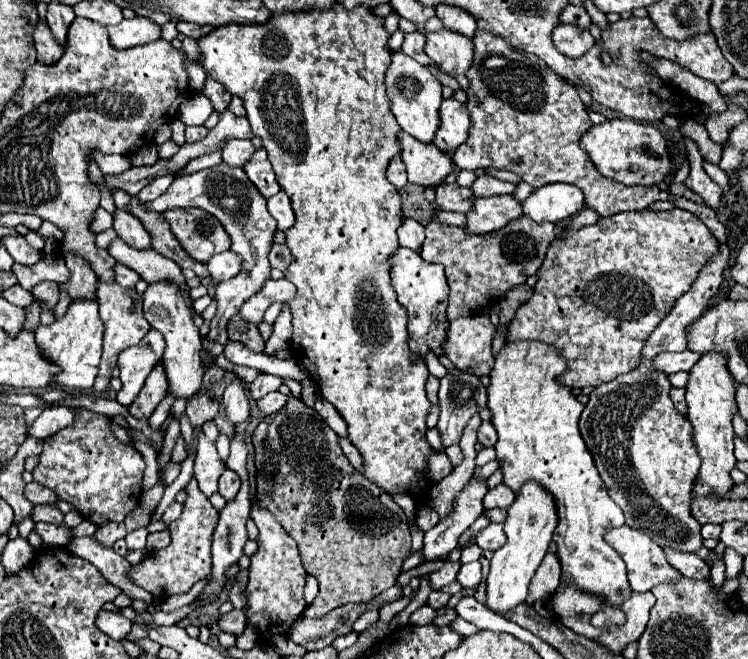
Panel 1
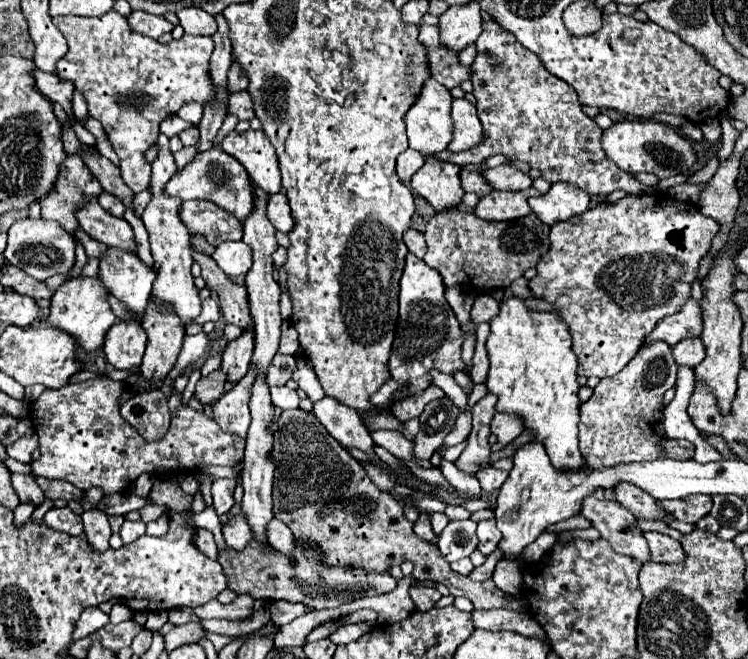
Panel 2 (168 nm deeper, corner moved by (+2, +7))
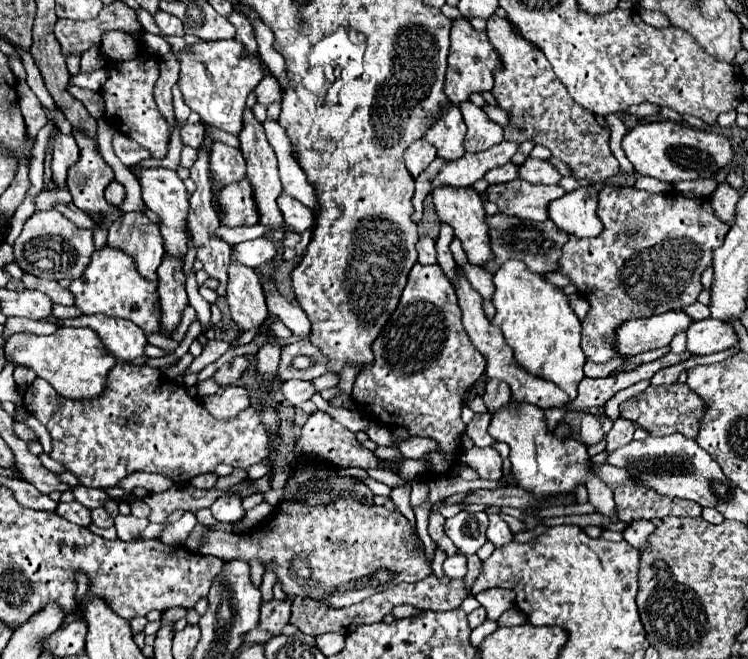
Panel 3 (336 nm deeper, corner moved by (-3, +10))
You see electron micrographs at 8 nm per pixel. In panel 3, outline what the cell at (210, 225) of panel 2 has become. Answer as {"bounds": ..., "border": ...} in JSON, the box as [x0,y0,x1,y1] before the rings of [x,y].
{"bounds":[216,178,260,226],"border":[[[248,178],[226,186],[220,192],[220,198],[216,198],[216,202],[222,208],[224,226],[250,226],[260,220]]]}

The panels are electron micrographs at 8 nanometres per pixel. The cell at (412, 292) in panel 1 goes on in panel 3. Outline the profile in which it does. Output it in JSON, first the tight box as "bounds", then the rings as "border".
{"bounds":[352,262,486,476],"border":[[[416,262],[412,266],[398,308],[392,312],[382,332],[374,340],[372,352],[374,362],[358,372],[352,390],[352,398],[356,402],[358,412],[362,412],[368,420],[382,422],[386,426],[392,424],[396,428],[406,428],[410,436],[432,438],[438,444],[440,452],[430,452],[422,456],[428,464],[428,472],[436,476],[450,472],[450,468],[458,462],[458,456],[462,454],[460,438],[466,430],[466,424],[460,420],[460,412],[464,406],[462,392],[468,390],[468,386],[472,386],[480,376],[484,376],[486,358],[470,342],[462,326],[462,314],[456,304],[452,282],[446,278],[438,264],[422,266]]]}

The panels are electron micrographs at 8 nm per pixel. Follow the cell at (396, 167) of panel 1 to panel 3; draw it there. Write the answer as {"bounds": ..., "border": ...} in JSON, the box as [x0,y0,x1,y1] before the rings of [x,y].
{"bounds":[404,138,436,178],"border":[[[420,138],[414,144],[410,144],[404,158],[406,158],[406,166],[408,166],[410,174],[414,178],[418,178],[430,166],[430,162],[436,158],[436,148],[432,144],[428,144],[424,138]]]}

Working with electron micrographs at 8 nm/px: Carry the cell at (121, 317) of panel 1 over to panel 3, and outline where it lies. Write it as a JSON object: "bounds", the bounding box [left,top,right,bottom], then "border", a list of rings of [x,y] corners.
{"bounds":[108,212,164,280],"border":[[[130,212],[114,220],[108,234],[108,246],[134,256],[136,268],[146,280],[156,280],[156,268],[164,258],[164,240],[160,230],[146,214]]]}

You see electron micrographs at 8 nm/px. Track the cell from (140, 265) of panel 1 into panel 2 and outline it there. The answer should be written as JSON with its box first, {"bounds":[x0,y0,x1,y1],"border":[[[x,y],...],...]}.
{"bounds":[77,201,137,253],"border":[[[97,201],[85,205],[85,209],[77,213],[77,219],[81,221],[81,229],[93,239],[97,239],[99,243],[105,243],[107,247],[123,249],[127,253],[137,253],[135,233],[131,225],[125,219],[117,219],[105,213],[105,209],[101,209]]]}

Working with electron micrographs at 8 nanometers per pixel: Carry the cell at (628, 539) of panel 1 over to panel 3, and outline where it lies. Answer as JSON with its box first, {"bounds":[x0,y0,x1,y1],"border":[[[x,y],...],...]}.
{"bounds":[586,478,614,514],"border":[[[588,478],[586,480],[586,490],[588,490],[588,500],[600,514],[614,514],[614,496],[612,488],[602,482],[600,478]]]}

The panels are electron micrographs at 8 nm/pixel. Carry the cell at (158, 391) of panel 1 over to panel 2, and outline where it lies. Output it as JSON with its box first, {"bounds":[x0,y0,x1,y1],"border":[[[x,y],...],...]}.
{"bounds":[139,305,185,381],"border":[[[149,305],[149,311],[145,311],[141,325],[149,337],[139,369],[141,377],[145,381],[161,381],[173,369],[185,333],[181,333],[177,317],[157,317],[157,313],[153,313],[153,305]]]}

